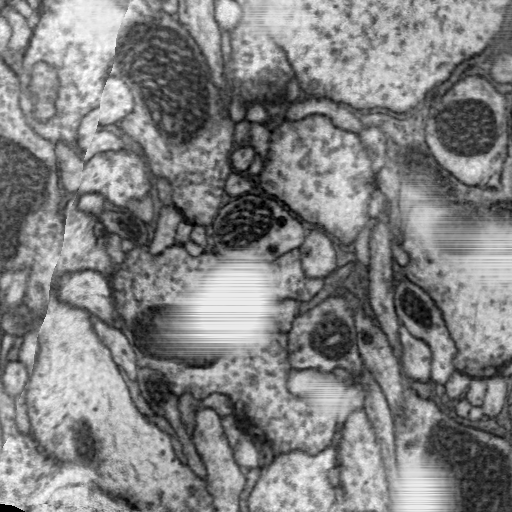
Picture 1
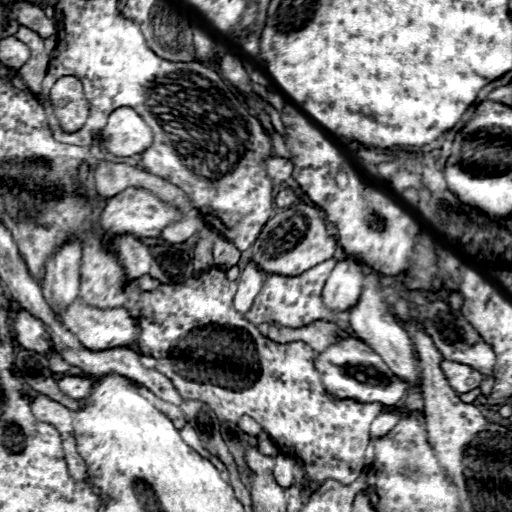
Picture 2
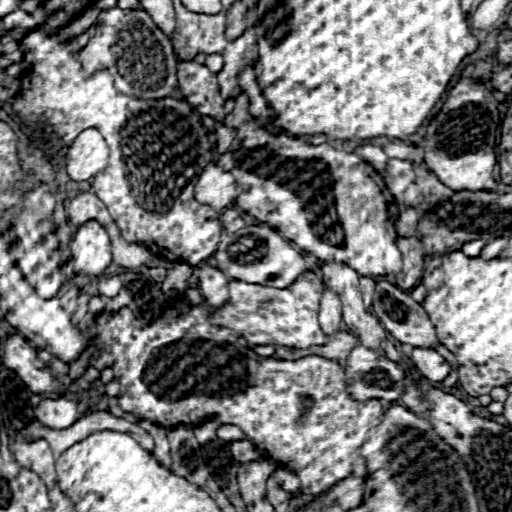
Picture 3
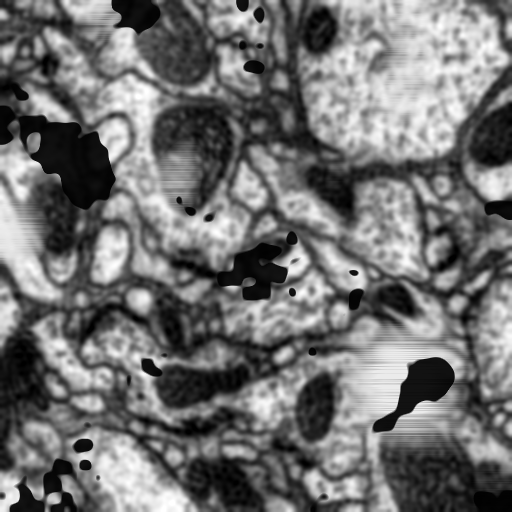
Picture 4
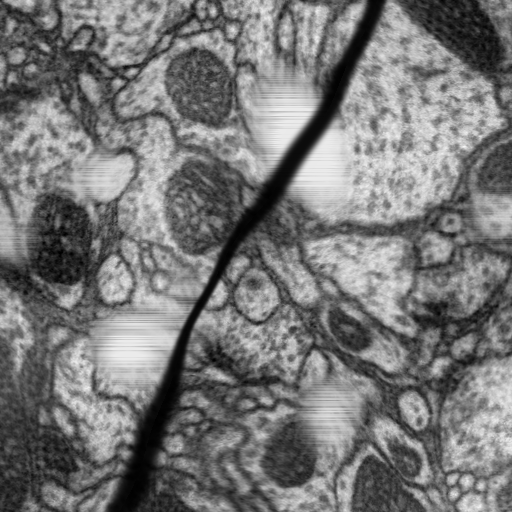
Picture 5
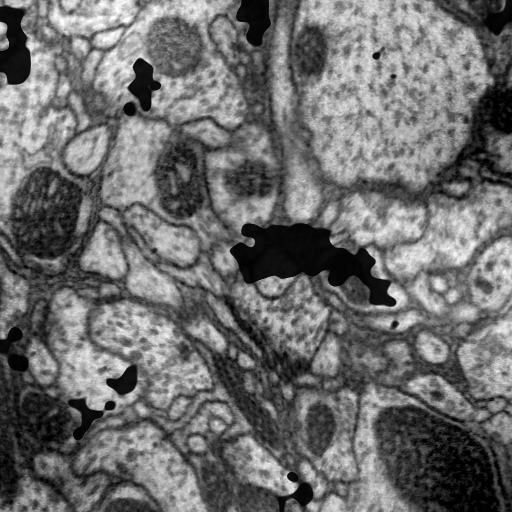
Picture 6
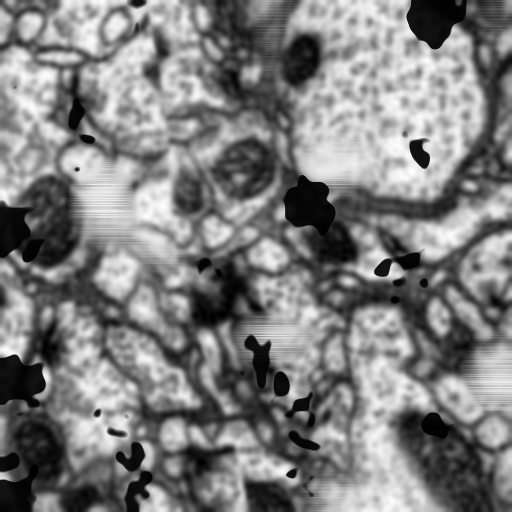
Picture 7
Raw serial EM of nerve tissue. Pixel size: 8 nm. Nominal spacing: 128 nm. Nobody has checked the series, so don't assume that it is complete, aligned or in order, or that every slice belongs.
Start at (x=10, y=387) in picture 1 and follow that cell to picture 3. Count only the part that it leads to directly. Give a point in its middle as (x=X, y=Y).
(x=61, y=413)

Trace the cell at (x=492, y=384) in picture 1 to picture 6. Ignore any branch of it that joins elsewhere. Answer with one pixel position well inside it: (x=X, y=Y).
(x=502, y=427)

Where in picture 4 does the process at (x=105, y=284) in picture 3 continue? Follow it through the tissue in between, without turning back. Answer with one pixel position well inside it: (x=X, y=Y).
(x=140, y=302)

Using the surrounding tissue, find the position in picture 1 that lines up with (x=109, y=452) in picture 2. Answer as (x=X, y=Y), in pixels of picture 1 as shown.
(x=58, y=418)

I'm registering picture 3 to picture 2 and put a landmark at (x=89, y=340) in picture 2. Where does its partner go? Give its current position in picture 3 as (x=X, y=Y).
(x=68, y=357)

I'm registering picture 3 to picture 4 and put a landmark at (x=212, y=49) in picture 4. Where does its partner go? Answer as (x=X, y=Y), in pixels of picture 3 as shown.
(x=175, y=65)

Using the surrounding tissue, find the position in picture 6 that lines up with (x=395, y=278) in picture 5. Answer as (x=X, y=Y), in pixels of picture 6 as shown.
(x=410, y=228)

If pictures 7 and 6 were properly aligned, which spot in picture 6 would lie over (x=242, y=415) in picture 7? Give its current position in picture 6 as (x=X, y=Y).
(x=253, y=425)

